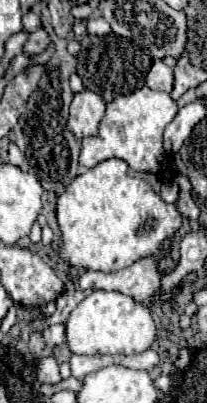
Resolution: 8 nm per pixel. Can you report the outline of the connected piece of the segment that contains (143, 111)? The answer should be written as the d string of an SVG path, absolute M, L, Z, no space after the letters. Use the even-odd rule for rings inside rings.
M147 86L127 94L117 96L107 104L105 116L99 124L99 132L95 136L81 138L79 164L85 168L93 168L95 164L109 158L123 158L131 164L135 172L149 172L163 176L163 130L177 114L177 104L167 92L157 92Z

